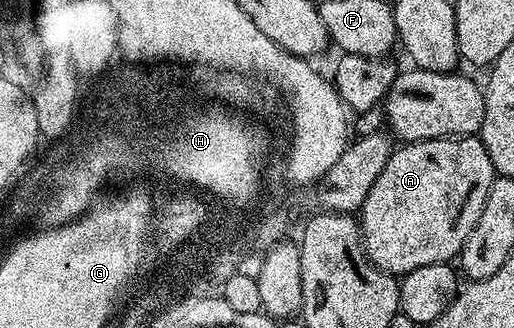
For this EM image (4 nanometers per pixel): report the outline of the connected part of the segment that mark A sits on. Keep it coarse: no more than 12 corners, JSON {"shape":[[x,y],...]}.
{"shape":[[480,138],[398,146],[359,212],[403,277],[456,260],[494,178]]}

